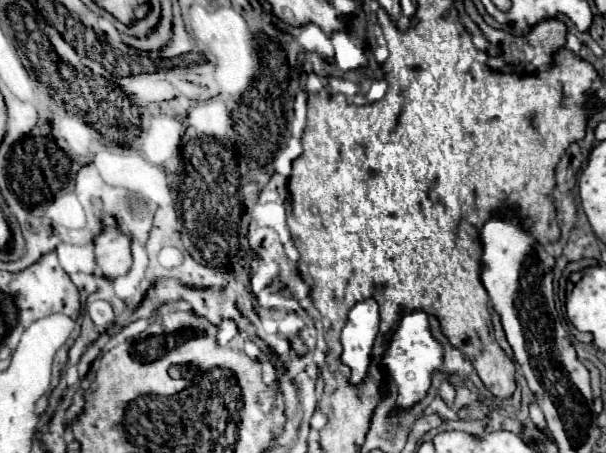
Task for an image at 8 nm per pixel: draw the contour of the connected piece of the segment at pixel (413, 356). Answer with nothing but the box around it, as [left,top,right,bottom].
[381,310,444,416]

